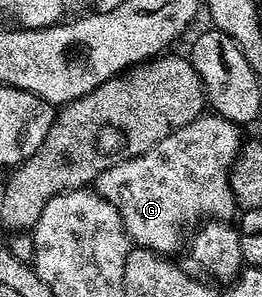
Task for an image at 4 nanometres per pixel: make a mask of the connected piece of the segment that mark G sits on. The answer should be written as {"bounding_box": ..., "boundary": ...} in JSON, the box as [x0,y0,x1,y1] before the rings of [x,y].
{"bounding_box":[96,116,244,254],"boundary":[[[197,116],[168,138],[160,138],[152,150],[104,170],[98,175],[96,191],[118,208],[126,233],[137,247],[174,254],[170,252],[181,246],[186,228],[193,229],[207,218],[225,222],[235,219],[230,169],[244,143],[244,136],[238,132],[239,125],[223,116]]]}

